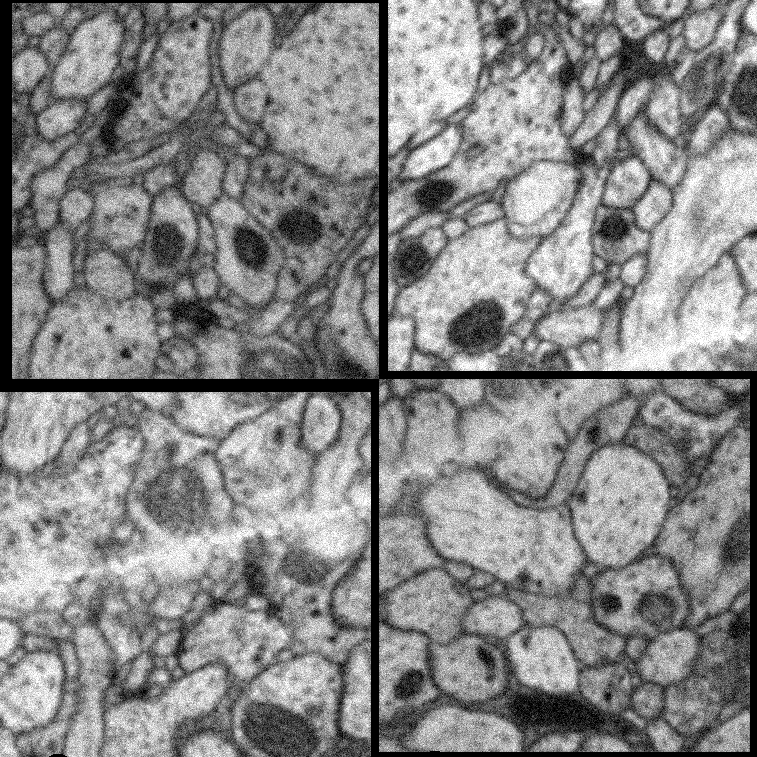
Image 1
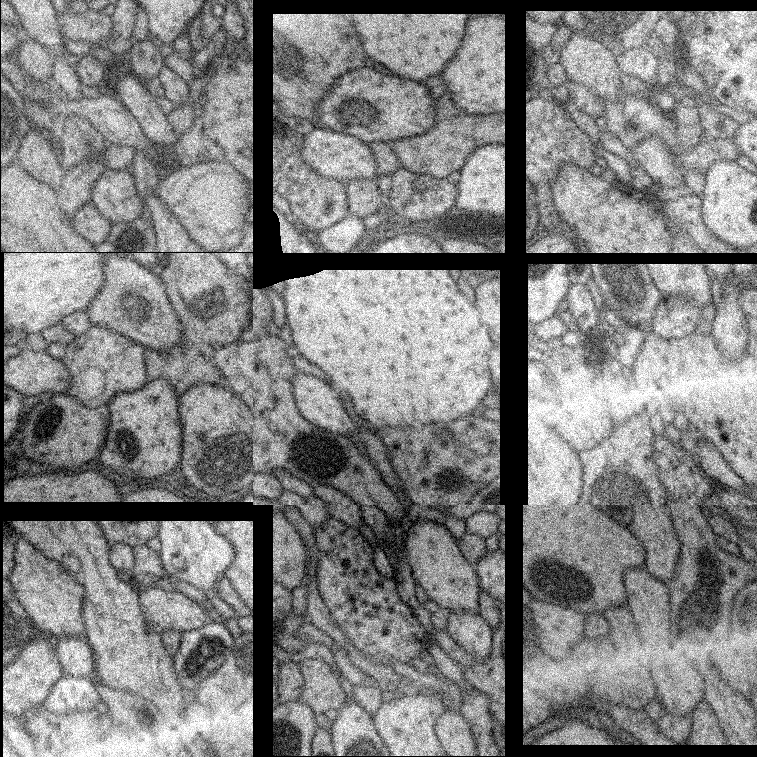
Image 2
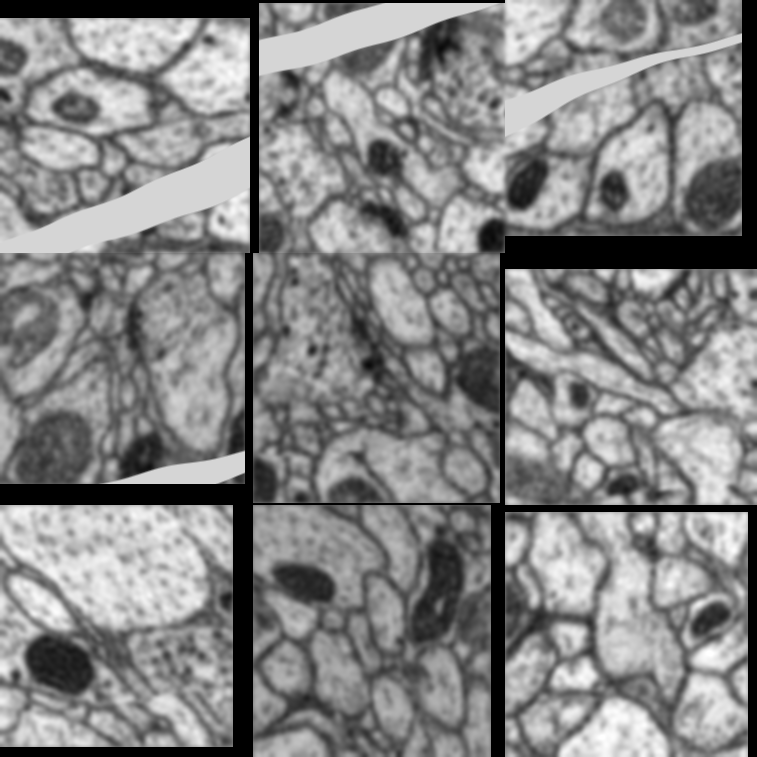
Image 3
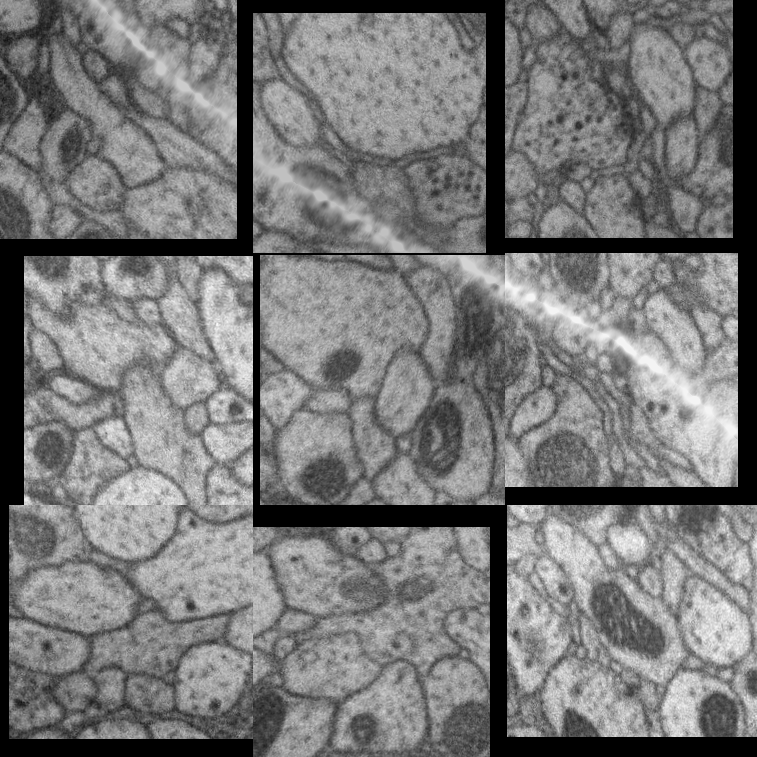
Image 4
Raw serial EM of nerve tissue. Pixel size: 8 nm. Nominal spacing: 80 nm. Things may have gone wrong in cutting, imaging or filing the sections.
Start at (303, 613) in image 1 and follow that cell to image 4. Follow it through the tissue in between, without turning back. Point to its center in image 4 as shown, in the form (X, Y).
(431, 581)

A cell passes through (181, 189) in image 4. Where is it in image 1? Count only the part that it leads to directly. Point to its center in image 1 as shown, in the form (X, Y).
(537, 199)

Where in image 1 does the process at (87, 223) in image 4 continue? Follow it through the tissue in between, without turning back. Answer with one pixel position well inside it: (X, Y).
(614, 238)

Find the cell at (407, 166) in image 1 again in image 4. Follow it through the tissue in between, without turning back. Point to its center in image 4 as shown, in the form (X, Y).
(287, 109)

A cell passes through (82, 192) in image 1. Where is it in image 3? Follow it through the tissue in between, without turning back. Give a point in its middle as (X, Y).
(462, 466)

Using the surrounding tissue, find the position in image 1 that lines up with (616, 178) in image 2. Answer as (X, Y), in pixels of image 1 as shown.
(158, 680)

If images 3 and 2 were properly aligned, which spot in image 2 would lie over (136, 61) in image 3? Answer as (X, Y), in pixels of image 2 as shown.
(407, 60)

